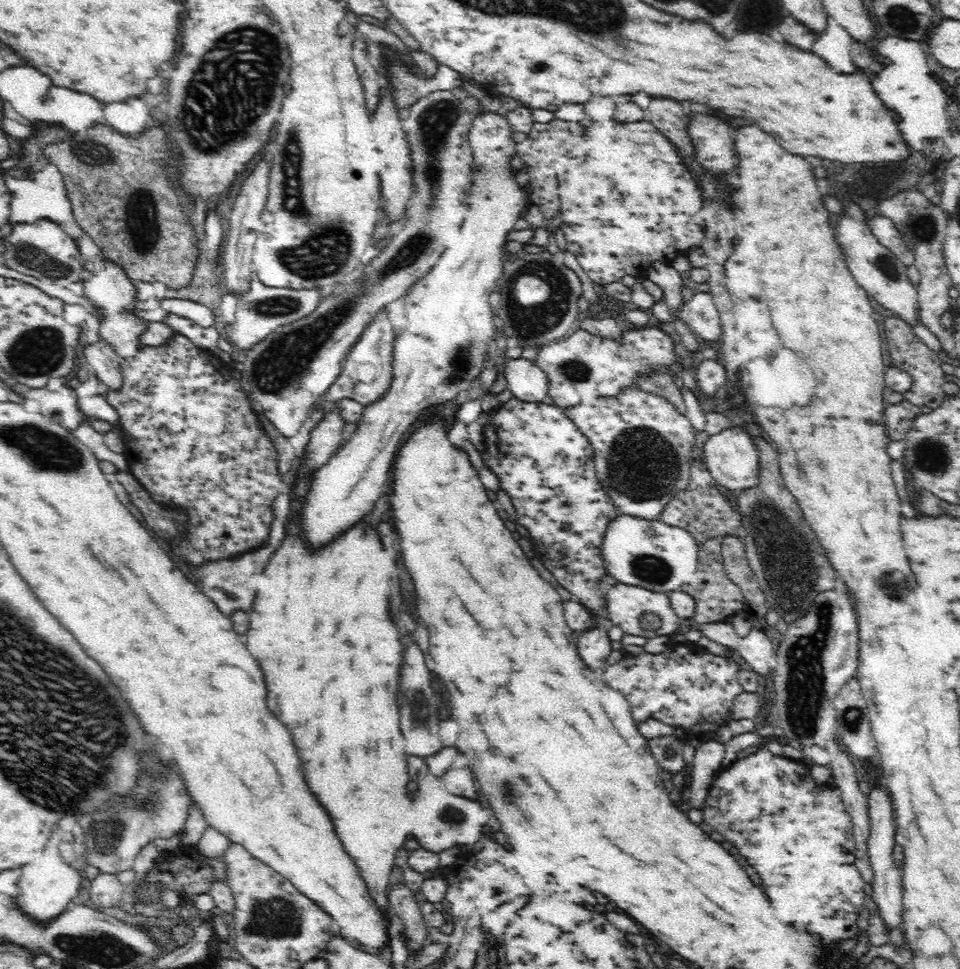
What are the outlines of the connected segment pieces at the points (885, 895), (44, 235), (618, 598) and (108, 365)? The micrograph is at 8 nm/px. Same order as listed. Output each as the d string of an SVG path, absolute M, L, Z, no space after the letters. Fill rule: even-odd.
M881 786L873 788L867 797L870 815L868 854L874 873L870 904L874 904L873 911L880 915L886 926L890 929L898 928L898 866L894 866L894 818L890 818L890 806L886 806L886 798L882 798Z
M49 220L12 226L12 232L6 238L4 250L6 250L4 260L10 269L38 278L38 280L49 277L52 283L56 280L62 288L69 289L72 284L83 283L92 276L92 273L84 269L83 254L77 242L64 232L59 224Z
M614 581L608 587L605 597L610 625L620 626L625 634L644 636L648 640L657 636L670 638L670 636L678 634L680 618L676 611L672 609L672 603L670 603L670 598L666 593L659 593L658 591L646 590L644 587Z
M103 338L94 344L86 344L84 354L94 368L95 376L112 390L122 386L121 360L123 359Z

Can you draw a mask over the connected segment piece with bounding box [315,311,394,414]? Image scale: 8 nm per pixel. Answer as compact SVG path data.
M386 311L375 316L375 319L365 328L357 343L351 348L341 374L331 384L331 387L320 397L315 409L325 414L325 407L329 403L336 403L349 398L360 404L377 403L389 391L393 381L393 348L394 330Z

